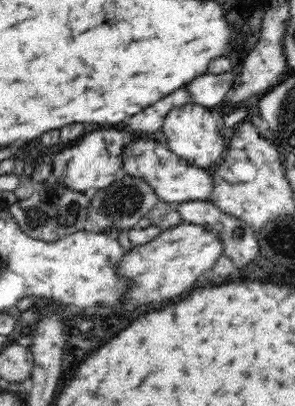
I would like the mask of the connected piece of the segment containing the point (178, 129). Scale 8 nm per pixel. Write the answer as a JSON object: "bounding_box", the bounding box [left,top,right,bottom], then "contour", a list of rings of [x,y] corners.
{"bounding_box":[160,102,228,170],"contour":[[[194,102],[172,109],[166,114],[160,130],[163,131],[168,147],[186,163],[203,170],[218,165],[228,147],[218,127],[220,116],[216,110],[206,108]]]}

